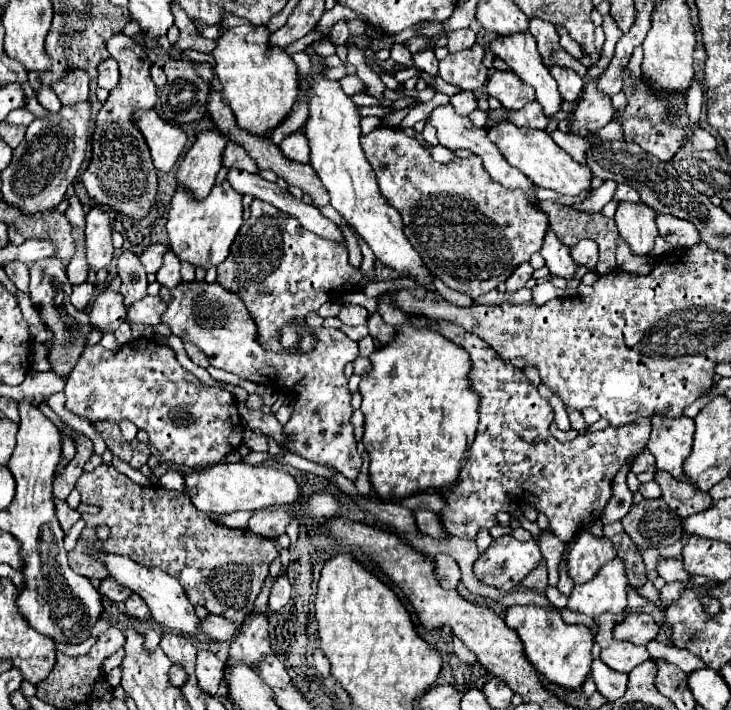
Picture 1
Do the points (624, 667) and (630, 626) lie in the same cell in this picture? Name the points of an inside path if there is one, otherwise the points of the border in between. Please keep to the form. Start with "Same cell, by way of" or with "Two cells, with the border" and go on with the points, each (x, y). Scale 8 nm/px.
Two cells, with the border (618, 620), (612, 630), (612, 636), (616, 640), (630, 641), (633, 642), (635, 645), (646, 646)

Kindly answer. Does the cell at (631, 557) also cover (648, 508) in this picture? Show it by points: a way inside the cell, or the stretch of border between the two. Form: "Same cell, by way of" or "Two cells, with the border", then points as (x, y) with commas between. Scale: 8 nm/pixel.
Two cells, with the border (621, 522), (623, 524), (623, 529), (629, 534), (629, 537), (631, 537), (633, 543), (637, 547)

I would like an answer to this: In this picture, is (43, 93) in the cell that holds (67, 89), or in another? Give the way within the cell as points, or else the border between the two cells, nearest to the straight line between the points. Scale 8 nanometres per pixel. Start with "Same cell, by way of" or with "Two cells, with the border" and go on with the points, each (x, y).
Two cells, with the border (52, 87), (53, 91), (57, 93), (57, 97), (59, 97), (59, 99), (61, 100), (61, 105), (63, 106)

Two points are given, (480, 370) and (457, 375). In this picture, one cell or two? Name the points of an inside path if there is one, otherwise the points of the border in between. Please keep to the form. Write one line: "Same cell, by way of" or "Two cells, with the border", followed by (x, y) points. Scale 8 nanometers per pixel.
Two cells, with the border (446, 338), (460, 345), (469, 354), (471, 372), (469, 372), (468, 382), (471, 391), (477, 394), (479, 400), (478, 411)

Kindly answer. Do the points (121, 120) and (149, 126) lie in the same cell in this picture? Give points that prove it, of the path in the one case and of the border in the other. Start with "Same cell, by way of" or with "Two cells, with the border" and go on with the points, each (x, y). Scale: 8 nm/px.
Two cells, with the border (157, 109), (138, 110), (132, 120), (135, 122), (136, 128), (139, 128), (143, 137), (145, 137), (158, 174)

